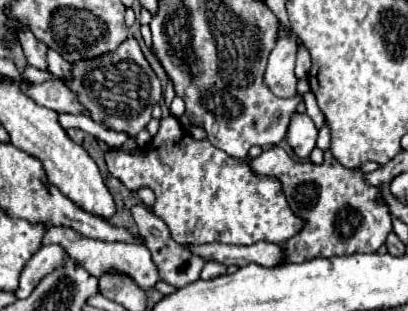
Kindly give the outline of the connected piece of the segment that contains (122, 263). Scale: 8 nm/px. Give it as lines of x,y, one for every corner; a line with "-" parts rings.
58,226
58,228
48,228
46,236
44,236
44,244
56,244
60,242
72,260
78,260
82,262
82,266
86,266
86,270
92,274
92,276
100,276
104,272
122,272
122,274
132,274
132,280
142,288
142,290
152,290
158,282
160,282
160,274
158,274
158,268
156,264
152,262
152,254
146,246
124,246
122,242
96,242
92,238
86,238
82,236
80,232
72,230
72,228
64,228
64,226

